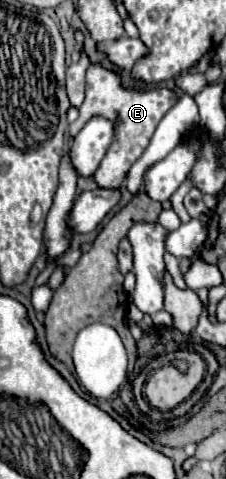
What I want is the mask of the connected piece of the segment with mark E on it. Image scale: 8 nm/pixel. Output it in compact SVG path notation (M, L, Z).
M95 62L87 68L87 96L83 106L79 108L79 118L69 126L71 136L77 134L93 116L103 116L113 122L115 136L111 142L111 148L105 154L105 160L99 164L95 172L95 182L101 188L117 188L125 182L125 176L135 164L143 150L149 146L149 140L161 122L161 118L177 104L179 96L175 90L169 88L151 88L151 90L137 90L137 88L125 88L121 82L121 76L115 70L105 68L103 64Z

